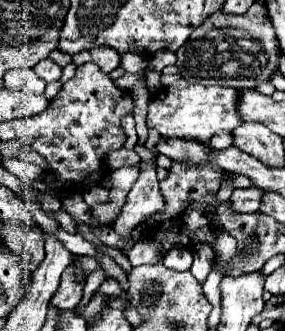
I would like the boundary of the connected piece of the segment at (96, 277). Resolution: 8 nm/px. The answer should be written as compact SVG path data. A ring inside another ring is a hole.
M99 268L88 275L82 299L75 309L79 315L82 315L82 307L88 303L94 292L98 289L100 284L102 284L105 278L105 272L102 268Z

